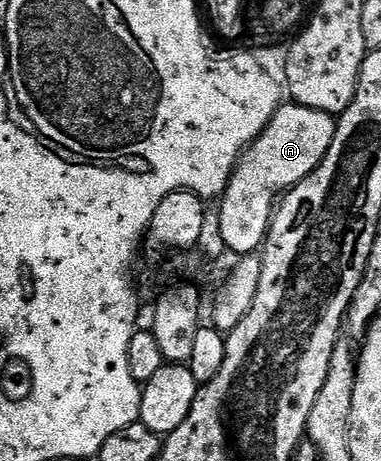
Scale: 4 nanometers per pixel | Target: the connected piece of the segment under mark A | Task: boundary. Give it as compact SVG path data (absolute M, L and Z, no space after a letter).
M288 101L270 117L260 136L245 147L218 203L222 240L232 255L252 257L263 248L278 197L297 187L326 157L337 122L337 116Z

